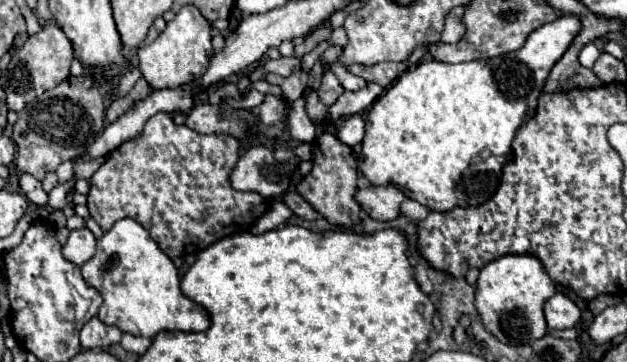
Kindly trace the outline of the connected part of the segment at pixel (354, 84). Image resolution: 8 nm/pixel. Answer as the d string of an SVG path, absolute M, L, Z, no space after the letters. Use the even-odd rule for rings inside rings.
M335 60L335 62L331 64L331 70L333 70L333 74L337 76L337 80L341 82L341 86L343 86L345 90L355 92L355 90L365 88L365 80L359 78L359 76L355 76L355 74L351 74L351 72L343 66L341 60Z

